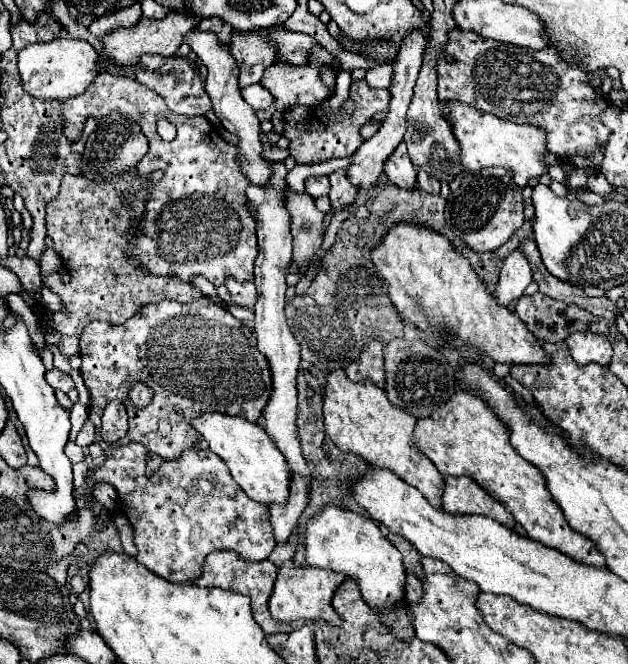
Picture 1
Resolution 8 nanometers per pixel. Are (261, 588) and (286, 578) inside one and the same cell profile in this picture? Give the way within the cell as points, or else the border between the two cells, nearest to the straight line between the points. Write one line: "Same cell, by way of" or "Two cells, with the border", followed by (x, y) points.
Two cells, with the border (278, 568), (273, 592), (269, 599), (269, 613), (275, 621), (292, 623), (293, 621), (305, 620), (307, 623)

